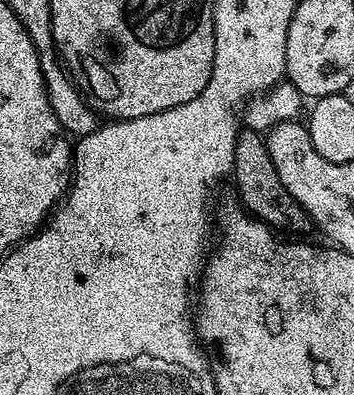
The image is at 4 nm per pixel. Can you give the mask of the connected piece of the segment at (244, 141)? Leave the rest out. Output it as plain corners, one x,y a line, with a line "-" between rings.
242,128
237,135
235,147
235,159
233,160
232,180
241,199
240,204
255,218
264,222
270,228
301,229
307,225
305,212
299,207
290,192
283,187
282,179
272,162
268,142
260,133
251,128

